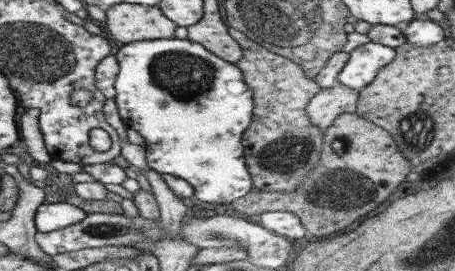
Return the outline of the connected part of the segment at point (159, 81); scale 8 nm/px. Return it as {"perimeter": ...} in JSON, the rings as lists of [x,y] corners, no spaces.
{"perimeter":[[[188,37],[122,44],[115,57],[119,63],[115,80],[119,113],[129,129],[144,137],[148,166],[188,181],[195,189],[195,197],[212,206],[230,205],[250,194],[255,185],[246,163],[244,138],[254,122],[256,102],[242,68]]]}

